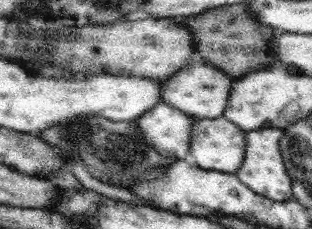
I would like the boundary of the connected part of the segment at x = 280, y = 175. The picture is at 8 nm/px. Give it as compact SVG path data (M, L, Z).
M262 128L258 131L247 132L244 161L235 171L236 177L254 193L280 202L293 199L292 182L286 173L280 152L282 135L284 135L284 130L278 128Z

